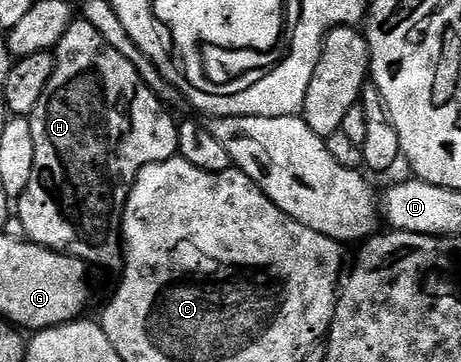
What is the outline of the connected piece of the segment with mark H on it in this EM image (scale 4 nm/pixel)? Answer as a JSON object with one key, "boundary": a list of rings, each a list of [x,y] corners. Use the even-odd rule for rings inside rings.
{"boundary":[[[78,18],[73,21],[63,33],[61,40],[56,45],[56,55],[54,56],[54,72],[46,84],[46,89],[42,91],[42,97],[34,111],[30,113],[28,119],[32,130],[32,142],[34,143],[34,153],[32,154],[32,178],[28,178],[28,186],[24,186],[21,196],[16,200],[16,220],[22,223],[25,239],[33,240],[45,248],[51,248],[54,252],[64,252],[85,260],[91,265],[99,264],[102,268],[117,269],[124,260],[124,248],[120,243],[119,233],[116,231],[116,221],[120,216],[120,206],[126,202],[126,193],[134,182],[139,169],[145,164],[153,164],[160,160],[169,160],[178,150],[178,125],[175,117],[170,117],[167,105],[163,104],[160,98],[153,93],[140,78],[132,62],[124,58],[119,51],[114,50],[100,36],[100,31],[94,29],[88,21]]]}

